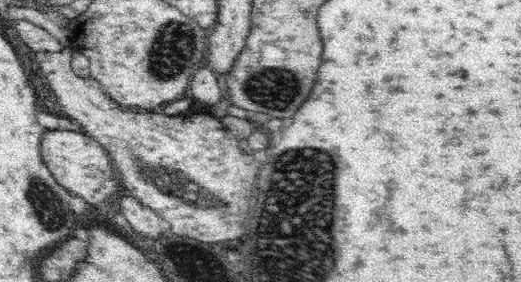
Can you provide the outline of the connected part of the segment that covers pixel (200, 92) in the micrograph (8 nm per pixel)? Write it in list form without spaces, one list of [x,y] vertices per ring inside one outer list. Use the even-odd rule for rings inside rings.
[[[202,67],[192,76],[185,96],[199,106],[219,107],[223,102],[219,79],[218,75],[208,71],[208,67]]]

